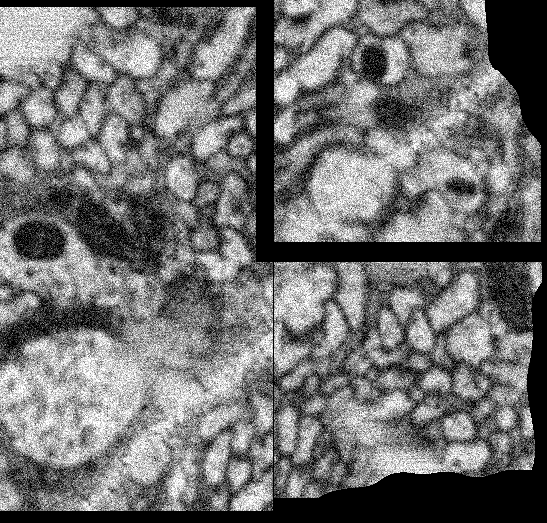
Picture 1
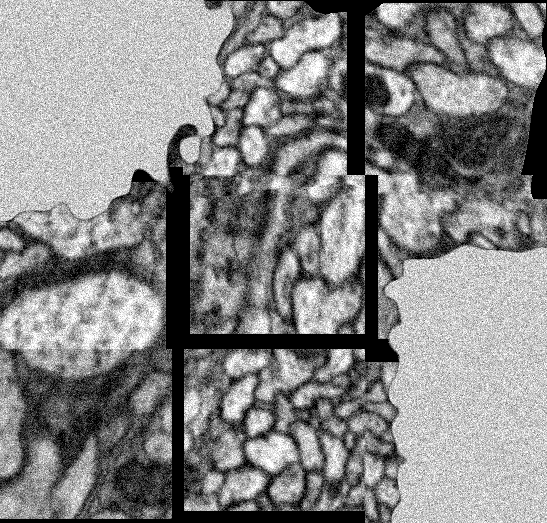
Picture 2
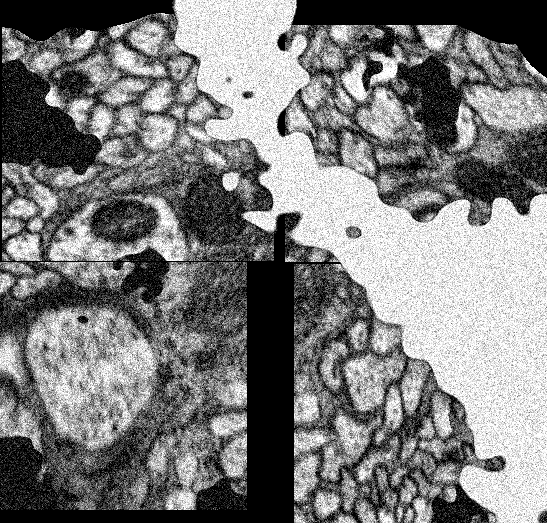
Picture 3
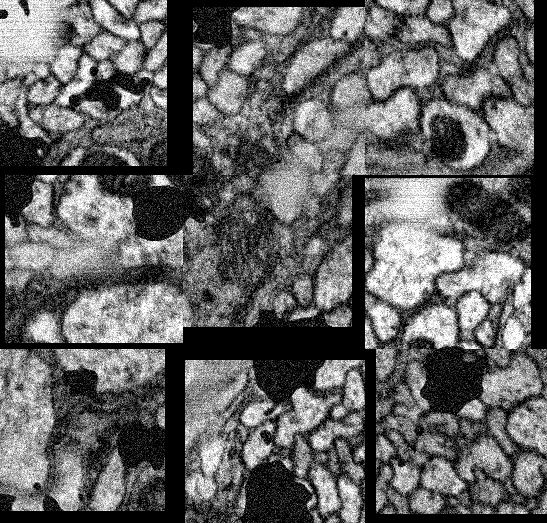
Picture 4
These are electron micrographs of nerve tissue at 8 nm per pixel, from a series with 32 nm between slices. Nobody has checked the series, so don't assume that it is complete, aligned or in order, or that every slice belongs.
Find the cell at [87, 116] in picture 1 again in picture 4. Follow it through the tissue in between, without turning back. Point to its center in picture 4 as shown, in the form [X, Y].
[213, 63]

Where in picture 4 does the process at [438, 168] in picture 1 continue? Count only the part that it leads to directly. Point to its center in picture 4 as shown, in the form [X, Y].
[491, 272]

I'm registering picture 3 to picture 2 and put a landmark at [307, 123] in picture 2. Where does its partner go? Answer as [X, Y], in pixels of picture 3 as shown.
[407, 180]

